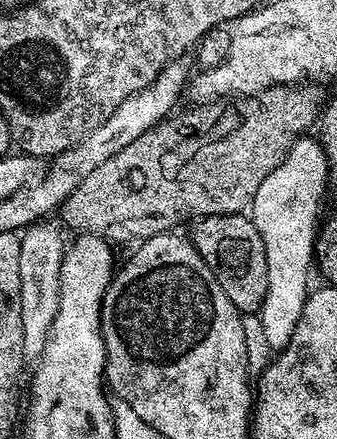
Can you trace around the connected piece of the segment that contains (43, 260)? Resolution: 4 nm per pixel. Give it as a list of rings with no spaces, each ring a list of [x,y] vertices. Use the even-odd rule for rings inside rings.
[[[38,220],[25,227],[20,234],[20,296],[18,307],[24,320],[24,352],[27,359],[37,359],[42,353],[46,339],[50,337],[50,325],[58,311],[58,288],[60,286],[60,268],[64,253],[62,234],[45,226]]]

